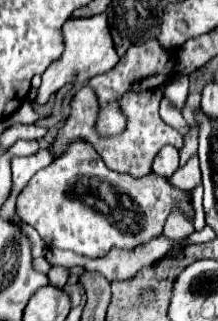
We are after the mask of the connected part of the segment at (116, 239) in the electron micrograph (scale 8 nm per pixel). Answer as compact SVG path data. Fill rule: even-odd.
M85 139L73 141L49 167L37 171L17 201L19 217L29 223L49 249L69 249L85 257L103 257L113 247L133 249L163 231L165 217L179 205L193 217L191 193L179 191L165 177L149 173L141 179L107 169Z

